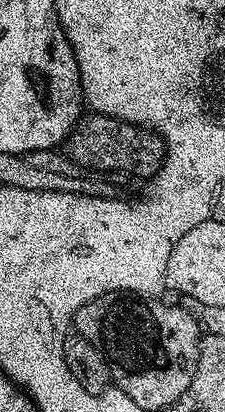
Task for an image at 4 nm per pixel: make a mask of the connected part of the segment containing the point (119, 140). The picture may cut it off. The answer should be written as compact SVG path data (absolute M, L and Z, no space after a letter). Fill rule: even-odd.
M90 113L74 126L67 139L67 153L82 171L98 170L98 175L130 174L133 178L148 180L165 163L165 142L161 135L144 130L130 122L106 114ZM69 146L69 147L68 147Z

